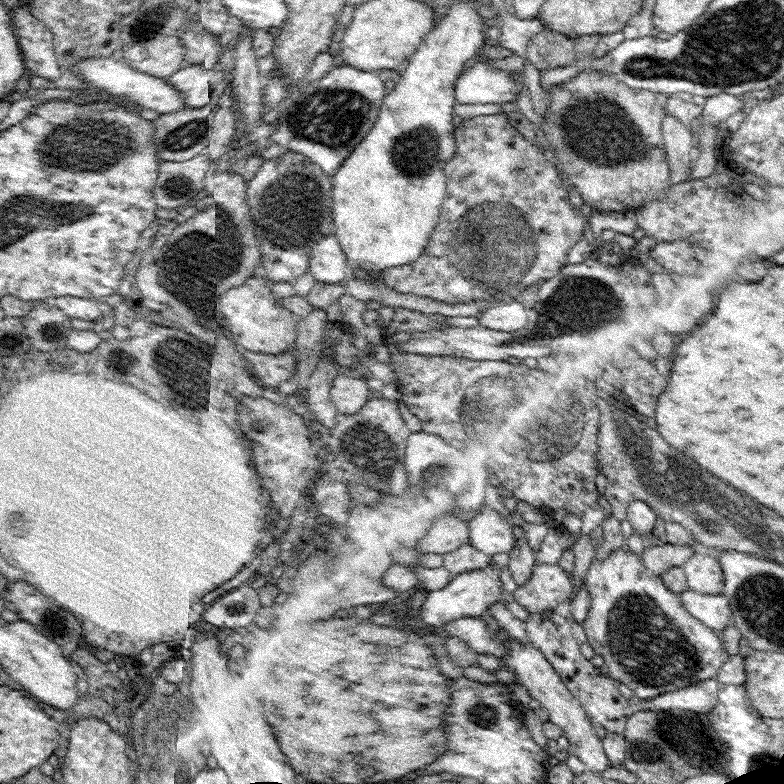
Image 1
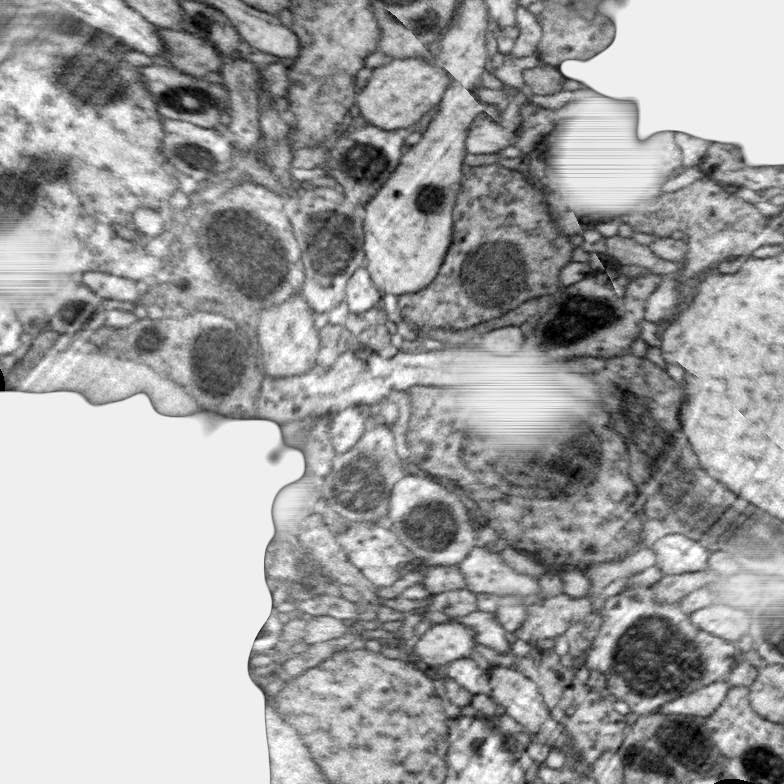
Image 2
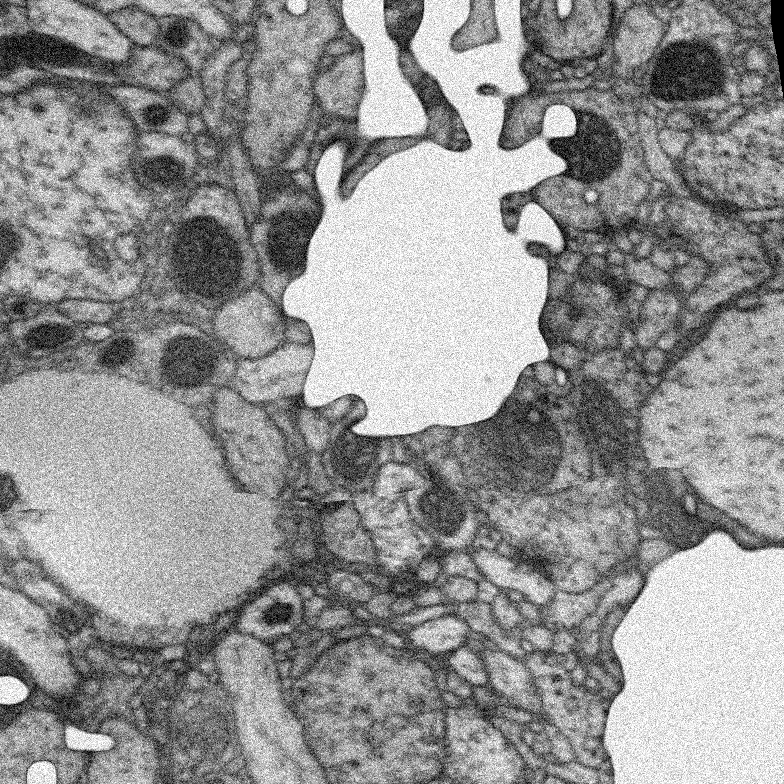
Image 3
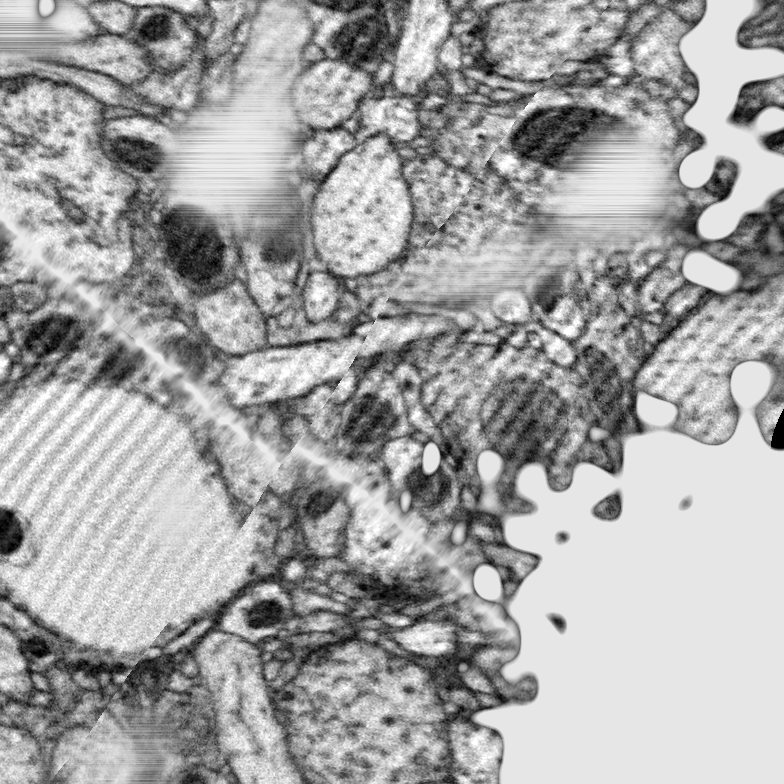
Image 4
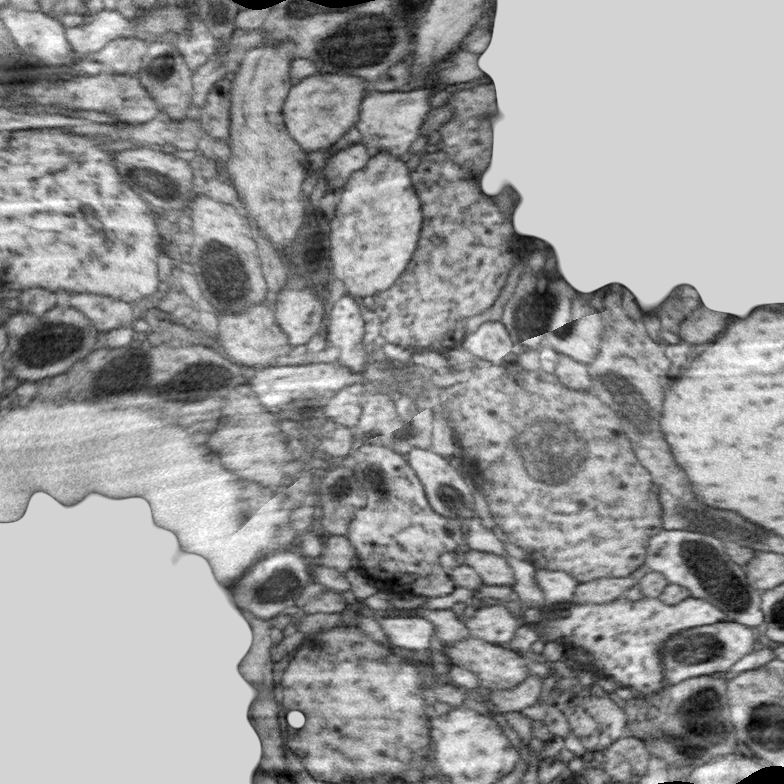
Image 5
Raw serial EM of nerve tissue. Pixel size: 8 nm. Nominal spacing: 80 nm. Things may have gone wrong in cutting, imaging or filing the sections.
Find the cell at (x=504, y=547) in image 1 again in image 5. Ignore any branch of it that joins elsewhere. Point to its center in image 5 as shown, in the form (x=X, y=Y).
(x=558, y=588)

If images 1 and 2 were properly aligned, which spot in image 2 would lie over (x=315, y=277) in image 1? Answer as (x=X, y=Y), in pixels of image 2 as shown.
(x=349, y=301)

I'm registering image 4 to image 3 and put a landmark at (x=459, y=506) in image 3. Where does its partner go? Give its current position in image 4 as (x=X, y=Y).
(x=449, y=483)

